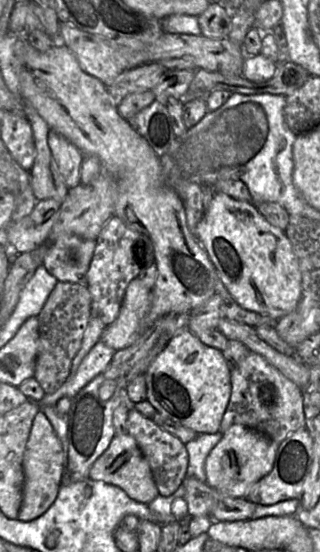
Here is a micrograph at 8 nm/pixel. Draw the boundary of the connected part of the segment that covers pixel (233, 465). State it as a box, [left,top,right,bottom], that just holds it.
[205,424,279,498]

